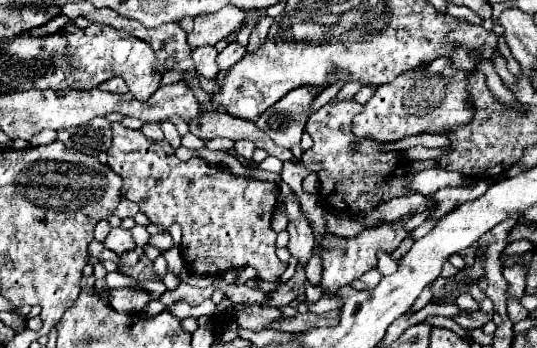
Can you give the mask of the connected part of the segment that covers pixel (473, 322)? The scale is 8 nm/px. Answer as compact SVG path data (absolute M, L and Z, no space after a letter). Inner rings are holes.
M460 312L458 316L454 316L454 322L460 324L462 328L466 330L472 330L472 328L480 328L482 324L486 324L488 320L492 320L492 314L486 314L486 312Z

